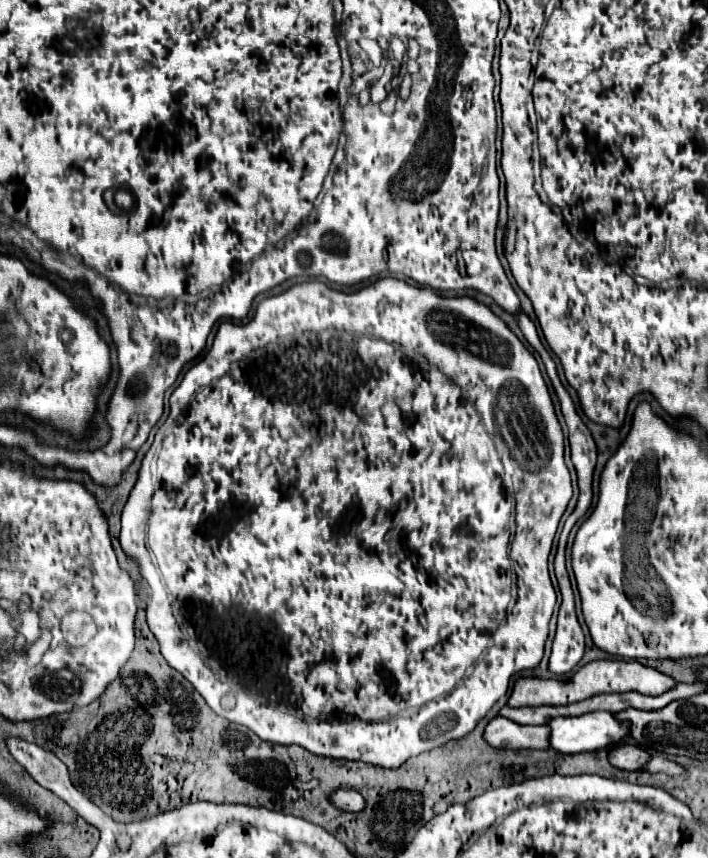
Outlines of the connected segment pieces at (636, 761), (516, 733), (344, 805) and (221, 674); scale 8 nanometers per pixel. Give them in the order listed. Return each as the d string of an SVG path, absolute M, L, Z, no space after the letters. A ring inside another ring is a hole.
M617 745L609 751L609 763L617 769L623 771L639 771L647 761L649 761L649 753L643 751L641 747L635 745Z
M495 717L487 723L483 739L497 749L547 749L547 725L519 725L505 717Z
M337 789L329 795L329 801L341 811L361 811L363 809L363 797L357 791Z
M391 277L379 279L379 281L371 283L369 287L361 287L353 293L335 291L321 281L305 281L305 283L293 285L291 289L287 289L279 295L263 299L257 305L255 317L249 323L245 323L245 325L235 325L229 321L221 323L209 353L185 373L183 381L173 391L169 405L171 405L171 413L169 413L167 421L163 423L162 431L158 431L155 435L155 439L145 455L145 459L143 459L143 467L139 471L139 481L137 481L137 485L153 485L153 487L145 487L145 489L141 489L141 493L135 491L129 495L125 509L123 509L123 515L121 515L121 545L123 545L125 555L139 565L143 579L149 583L147 625L153 631L153 635L159 639L161 653L163 653L165 661L171 667L175 667L189 683L193 683L193 687L201 693L201 697L207 701L207 705L217 715L249 727L263 741L271 741L271 743L279 743L279 745L301 745L315 755L323 755L323 757L331 757L331 759L365 761L365 763L379 765L379 767L399 767L413 755L419 755L423 751L431 751L439 745L445 745L451 739L461 739L463 735L473 731L477 721L481 717L485 717L485 713L493 707L493 703L507 693L511 675L515 675L517 671L523 671L523 669L533 669L541 663L545 639L549 633L549 619L551 619L553 609L555 609L555 589L553 589L551 579L549 579L547 557L551 551L553 537L557 533L559 519L565 513L567 503L573 495L573 487L571 487L569 469L563 461L563 431L561 431L561 425L557 421L545 379L543 379L543 375L539 375L539 365L537 365L533 353L517 339L517 335L497 315L491 313L489 307L485 307L483 303L479 303L471 297L439 297L431 289L419 289L419 287L407 285L405 281L391 279ZM365 345L371 345L371 367L347 365L347 363L357 363ZM513 509L515 509L515 523L517 525L515 525L515 537L511 541L509 519L511 519ZM511 569L517 575L517 591L519 591L519 597L513 605L515 609L509 609Z

